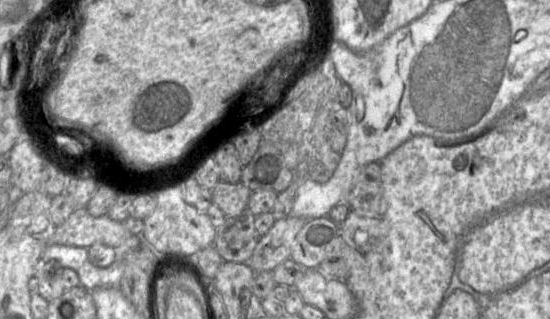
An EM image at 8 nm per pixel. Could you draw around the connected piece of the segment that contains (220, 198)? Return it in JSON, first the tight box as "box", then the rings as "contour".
{"box":[211,181,251,217],"contour":[[[219,181],[211,190],[212,202],[226,217],[234,217],[247,208],[251,192],[241,181],[236,183]]]}

